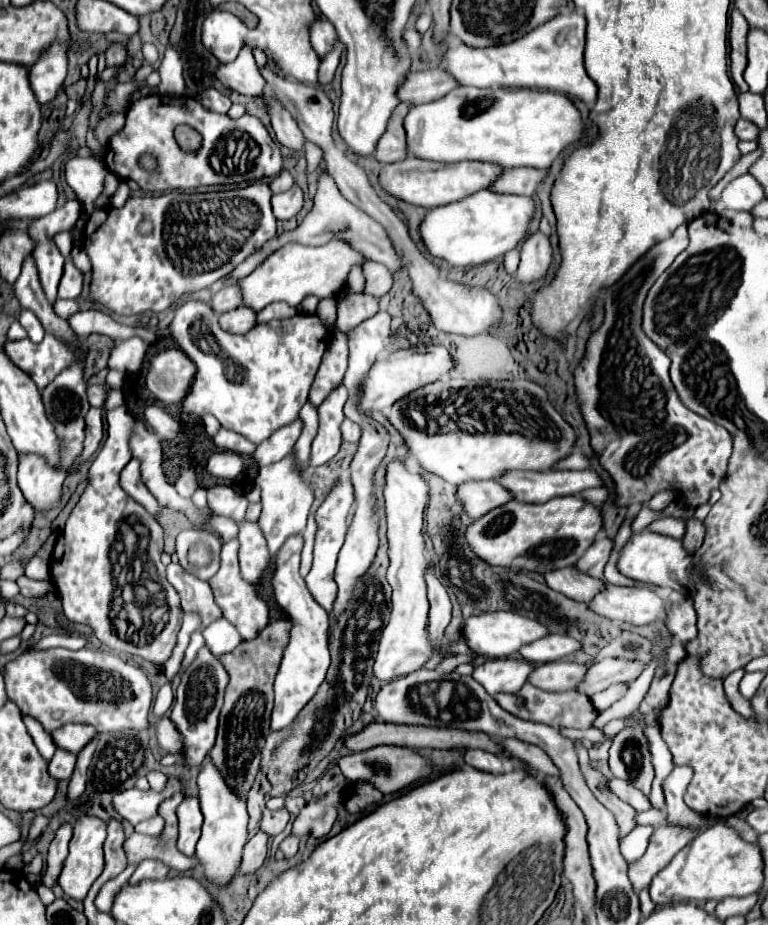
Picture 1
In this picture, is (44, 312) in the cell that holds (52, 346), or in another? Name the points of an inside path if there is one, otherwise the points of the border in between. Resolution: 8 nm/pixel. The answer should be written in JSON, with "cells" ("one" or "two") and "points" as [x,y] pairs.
{"cells":"two","points":[[46,331],[53,332],[59,338],[73,343],[76,347],[82,345],[81,338]]}

